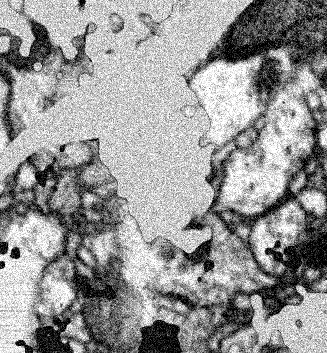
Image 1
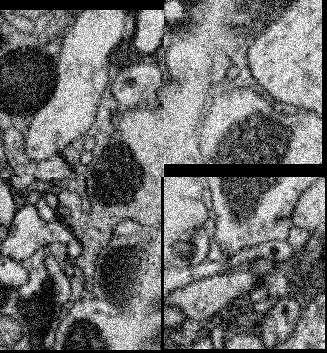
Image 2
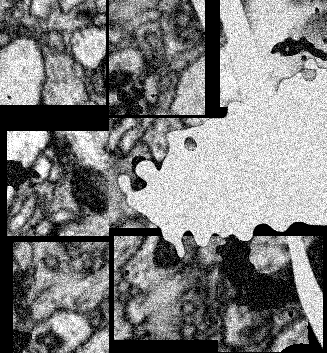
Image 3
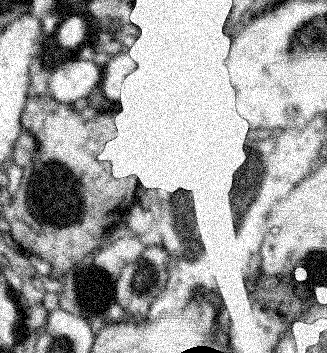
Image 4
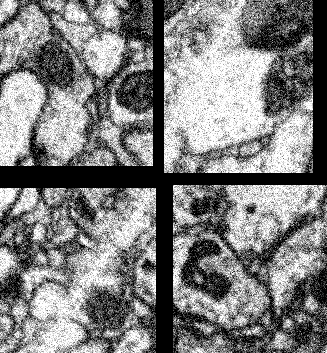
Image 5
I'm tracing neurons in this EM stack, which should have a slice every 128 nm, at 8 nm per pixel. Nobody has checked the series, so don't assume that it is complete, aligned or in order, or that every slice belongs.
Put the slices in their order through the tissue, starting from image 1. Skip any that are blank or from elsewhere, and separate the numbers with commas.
1, 5, 3, 4, 2

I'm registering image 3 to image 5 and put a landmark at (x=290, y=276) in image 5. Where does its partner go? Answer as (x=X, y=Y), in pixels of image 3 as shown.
(x=261, y=264)

